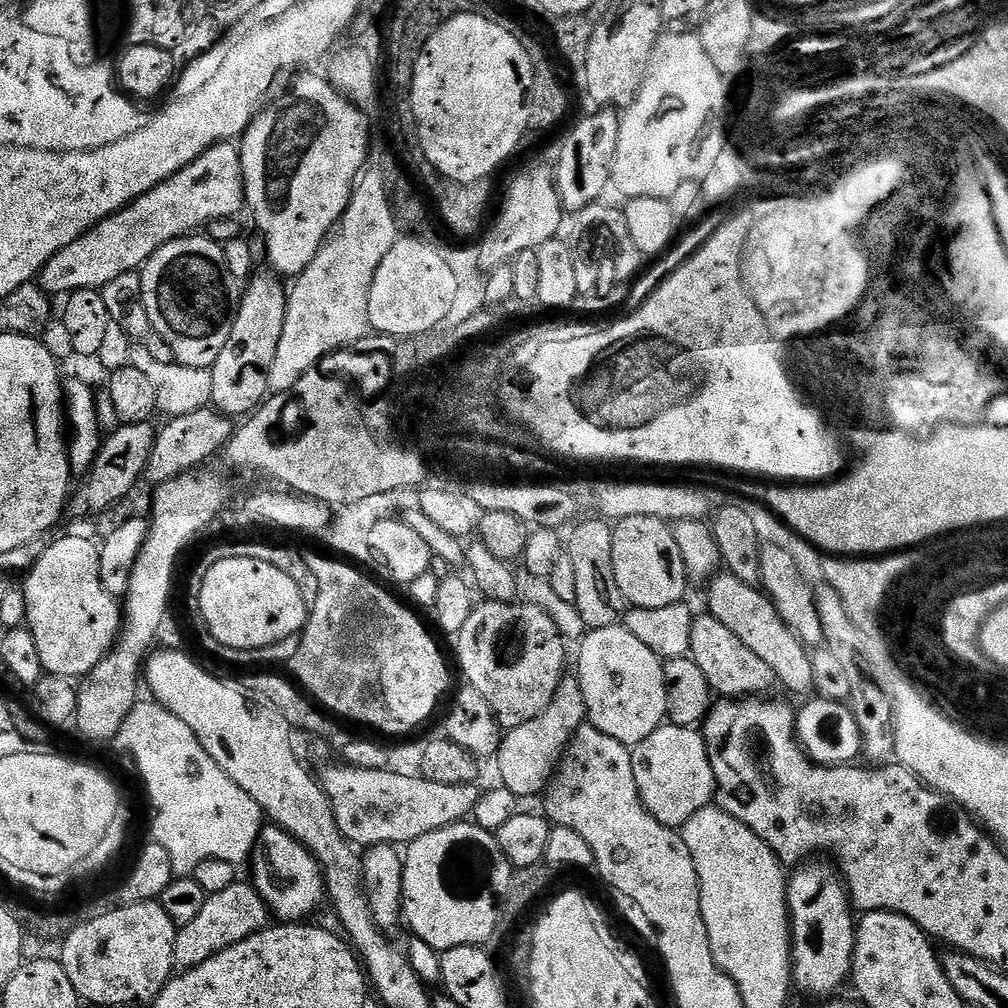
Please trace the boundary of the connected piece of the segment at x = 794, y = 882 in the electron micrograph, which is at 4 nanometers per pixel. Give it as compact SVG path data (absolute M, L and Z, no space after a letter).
M808 862L803 866L797 867L796 872L791 873L790 879L788 880L788 915L790 917L790 927L792 929L792 983L795 991L805 992L808 996L828 996L832 998L837 995L836 992L843 984L849 979L852 970L852 955L854 954L854 946L856 945L856 926L857 921L852 920L852 912L854 913L853 905L850 903L849 893L846 891L846 885L838 875L837 869L833 867L831 863L828 864L812 864L816 862Z

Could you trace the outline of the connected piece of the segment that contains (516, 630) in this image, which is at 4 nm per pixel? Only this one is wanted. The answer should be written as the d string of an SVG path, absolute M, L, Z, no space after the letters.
M513 602L477 603L476 609L470 614L466 626L462 626L460 635L455 637L456 660L464 671L467 687L478 690L482 698L486 698L486 706L496 715L501 729L509 730L520 727L531 719L538 718L550 705L559 684L565 678L564 647L566 641L548 613L538 606Z

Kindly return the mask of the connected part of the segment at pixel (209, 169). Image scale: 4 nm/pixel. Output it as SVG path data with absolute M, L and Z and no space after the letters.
M221 142L210 146L206 151L201 153L194 162L182 166L170 178L166 178L158 186L154 186L146 194L142 194L134 202L127 204L120 212L113 216L108 216L102 222L98 222L89 232L83 232L78 239L70 242L46 266L38 277L38 287L49 297L61 298L80 290L90 290L95 288L102 290L118 274L126 274L143 268L151 256L166 242L171 240L180 240L183 236L190 236L199 233L207 227L210 221L214 220L231 220L239 217L245 211L244 202L244 175L242 174L242 162L240 161L240 150L235 143Z

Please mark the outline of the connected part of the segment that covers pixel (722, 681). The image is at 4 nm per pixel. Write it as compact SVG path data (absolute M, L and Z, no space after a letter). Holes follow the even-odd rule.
M710 614L697 615L692 621L690 630L690 658L706 674L706 682L713 693L724 698L760 698L774 688L772 671L754 650L742 646L742 642L722 622ZM721 692L721 693L720 693Z

